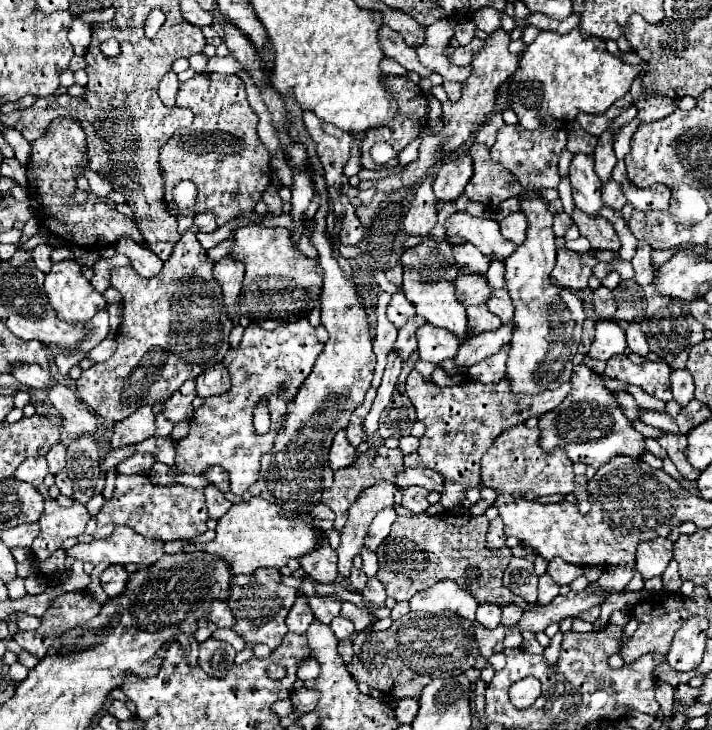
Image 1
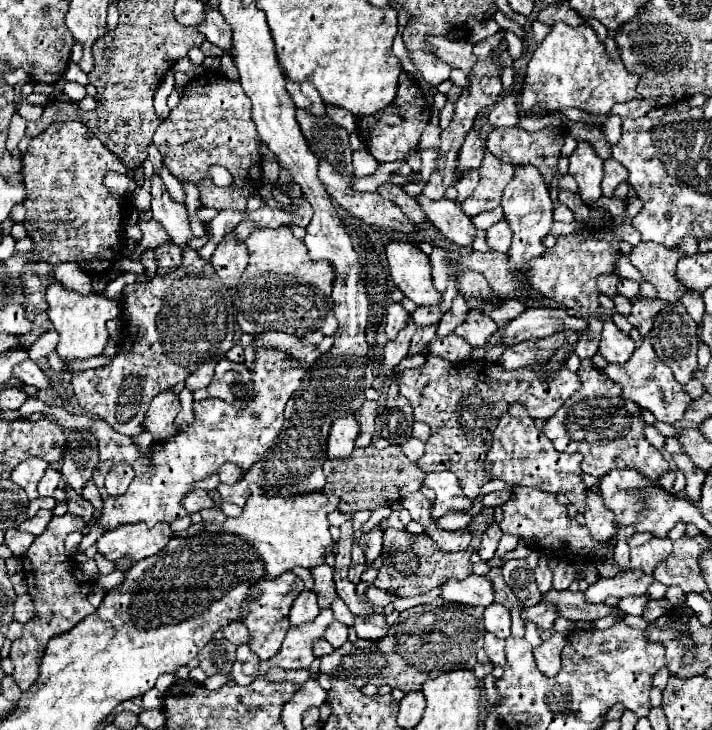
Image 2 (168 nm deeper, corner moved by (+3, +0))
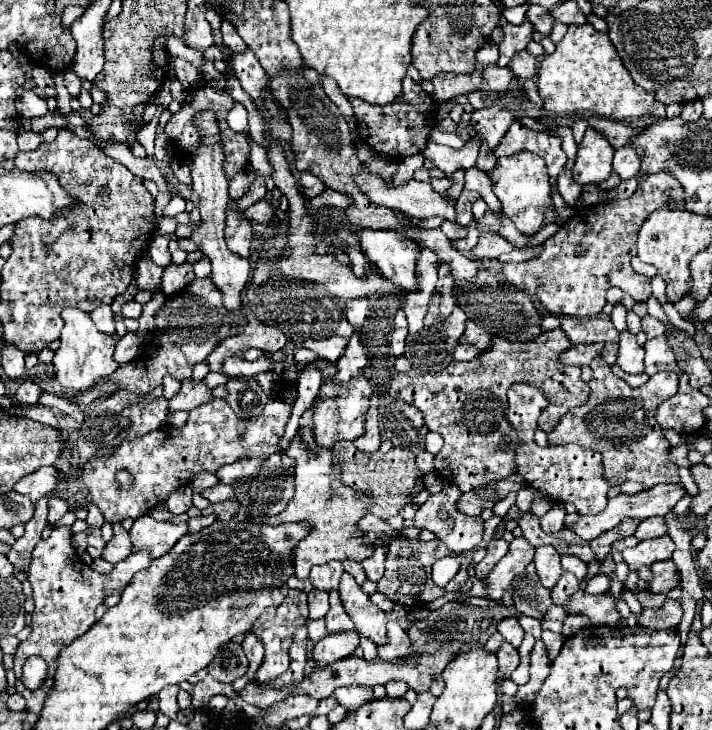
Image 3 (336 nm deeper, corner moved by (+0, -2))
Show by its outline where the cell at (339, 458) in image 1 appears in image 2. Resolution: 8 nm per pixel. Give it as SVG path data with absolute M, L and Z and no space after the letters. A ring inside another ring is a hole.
M354 414L334 420L330 434L328 434L328 458L350 456L358 434L360 434L360 426L358 426Z

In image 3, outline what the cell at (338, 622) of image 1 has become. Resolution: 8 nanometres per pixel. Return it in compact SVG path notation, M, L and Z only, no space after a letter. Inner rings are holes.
M353 630L327 634L319 644L313 646L313 658L319 662L319 666L327 666L335 660L351 656L357 646L359 646L359 636Z

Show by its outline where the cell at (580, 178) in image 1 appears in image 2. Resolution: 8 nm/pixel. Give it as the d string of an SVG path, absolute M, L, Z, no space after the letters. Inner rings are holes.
M578 142L574 154L570 156L570 170L580 186L580 198L584 202L594 202L602 196L600 182L604 178L602 158L594 152L590 142Z

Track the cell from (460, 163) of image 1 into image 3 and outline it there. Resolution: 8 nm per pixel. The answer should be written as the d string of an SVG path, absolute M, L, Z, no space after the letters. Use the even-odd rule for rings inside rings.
M503 106L475 110L471 116L471 126L479 134L481 142L487 144L487 148L495 148L511 124L513 114Z

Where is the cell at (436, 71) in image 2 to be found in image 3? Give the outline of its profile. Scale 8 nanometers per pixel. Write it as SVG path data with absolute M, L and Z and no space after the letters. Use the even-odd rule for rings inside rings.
M477 72L471 74L437 74L433 80L435 92L433 96L437 100L453 100L459 94L467 94L471 90L483 90L485 82Z

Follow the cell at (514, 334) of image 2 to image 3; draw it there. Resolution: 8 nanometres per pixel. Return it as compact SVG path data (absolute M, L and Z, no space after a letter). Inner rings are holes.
M561 316L561 330L567 334L571 344L591 344L591 342L607 342L617 340L617 330L613 328L609 318L591 318L591 320L579 320L579 318L567 318Z

